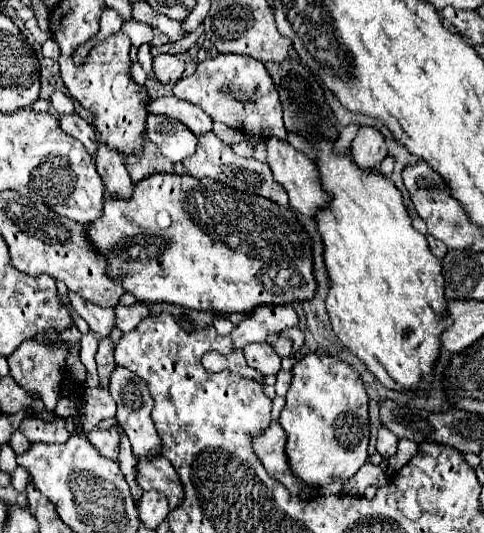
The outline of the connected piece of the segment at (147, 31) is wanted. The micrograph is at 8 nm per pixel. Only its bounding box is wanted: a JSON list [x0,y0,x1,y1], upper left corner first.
[121,21,153,47]

